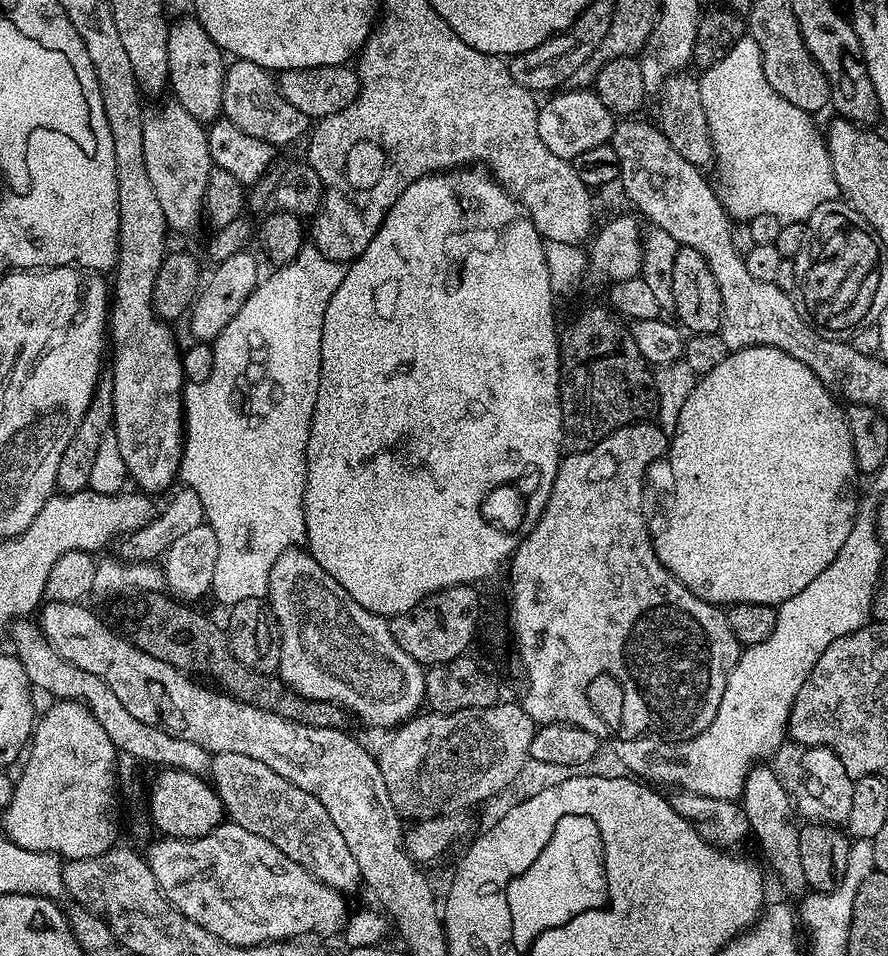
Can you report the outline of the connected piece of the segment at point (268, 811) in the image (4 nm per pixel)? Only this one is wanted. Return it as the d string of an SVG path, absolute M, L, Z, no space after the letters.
M215 753L210 780L231 823L242 826L242 830L250 830L250 834L258 834L258 838L266 838L266 842L274 842L286 858L294 858L294 862L301 864L314 879L336 892L349 894L361 887L358 862L354 862L350 846L346 846L342 834L338 834L338 826L330 822L326 806L322 806L318 798L274 774L274 770L258 762L258 758L246 758L246 754Z

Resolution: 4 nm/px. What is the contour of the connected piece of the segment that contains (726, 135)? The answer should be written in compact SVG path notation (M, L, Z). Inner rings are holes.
M751 38L736 40L719 62L703 69L699 81L702 110L706 110L706 122L712 135L714 169L720 175L718 195L729 217L751 218L758 214L774 214L781 224L798 224L807 221L808 216L822 206L822 202L841 195L821 129L820 132L816 129L812 121L815 119L809 113L786 102L782 94L768 85L757 42Z

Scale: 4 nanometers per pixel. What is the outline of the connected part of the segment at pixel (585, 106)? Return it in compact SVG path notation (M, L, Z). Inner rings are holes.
M560 90L549 95L548 100L538 108L538 138L546 142L550 154L558 154L558 158L573 160L578 154L590 150L593 146L602 146L612 139L614 117L612 111L596 97L592 90Z

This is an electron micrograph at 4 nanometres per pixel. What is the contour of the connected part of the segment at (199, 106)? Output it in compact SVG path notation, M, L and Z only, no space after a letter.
M195 15L180 16L169 23L168 88L176 95L173 96L175 103L180 104L186 114L194 114L194 118L205 126L221 115L225 67L225 53L220 51L210 34L206 34Z

